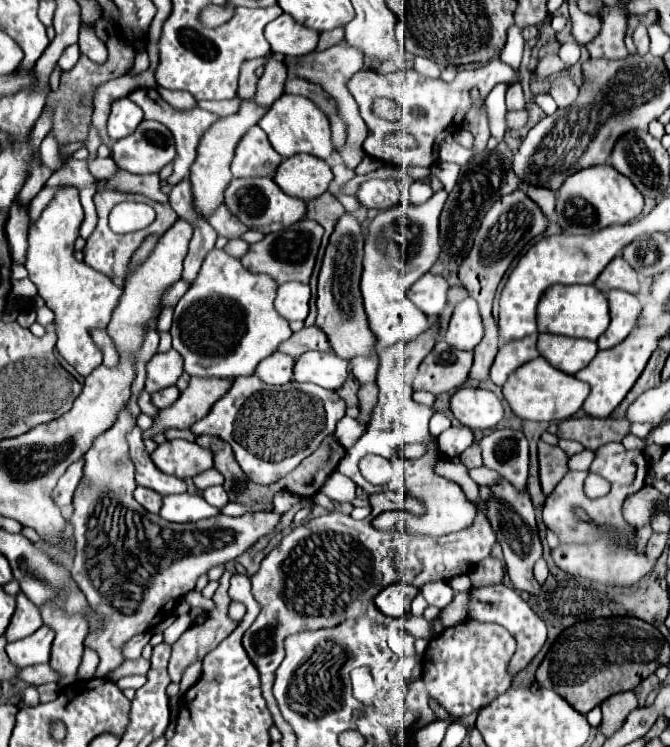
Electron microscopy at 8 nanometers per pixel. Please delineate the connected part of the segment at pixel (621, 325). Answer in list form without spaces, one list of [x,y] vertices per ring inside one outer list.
[[[610,290],[608,292],[608,306],[610,306],[610,326],[598,338],[598,348],[606,350],[620,344],[636,326],[636,320],[642,312],[642,304],[634,294],[624,290]]]

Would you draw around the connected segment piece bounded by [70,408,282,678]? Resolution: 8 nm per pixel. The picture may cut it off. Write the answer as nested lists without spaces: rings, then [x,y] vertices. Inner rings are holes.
[[[124,408],[114,426],[94,440],[92,448],[84,456],[86,464],[82,484],[90,480],[90,488],[82,488],[82,484],[78,486],[74,496],[74,514],[70,518],[76,540],[76,556],[70,572],[90,604],[94,604],[98,614],[106,620],[104,628],[88,634],[84,642],[100,654],[94,678],[106,678],[116,670],[124,662],[120,652],[122,644],[140,632],[152,630],[160,622],[160,610],[162,620],[170,616],[174,612],[174,604],[186,592],[194,590],[200,574],[208,572],[216,564],[226,564],[238,558],[262,536],[270,534],[282,520],[282,514],[278,512],[256,512],[240,518],[220,514],[198,522],[174,524],[162,520],[158,514],[150,514],[132,496],[136,488],[134,464],[130,464],[126,444],[126,432],[130,432],[132,426],[134,418]],[[124,586],[138,586],[138,602],[134,606],[130,602],[132,598],[124,596],[132,594],[124,590]]]

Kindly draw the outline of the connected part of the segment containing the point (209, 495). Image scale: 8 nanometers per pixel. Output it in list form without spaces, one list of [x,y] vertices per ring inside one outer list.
[[[222,486],[206,488],[206,490],[202,492],[202,496],[208,500],[208,504],[212,504],[212,506],[216,506],[216,508],[222,508],[222,506],[228,504],[228,494],[226,494],[226,490],[224,490]]]

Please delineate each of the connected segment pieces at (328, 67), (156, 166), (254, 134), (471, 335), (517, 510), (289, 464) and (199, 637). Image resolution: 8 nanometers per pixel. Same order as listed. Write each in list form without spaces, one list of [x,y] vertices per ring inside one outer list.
[[[338,44],[338,46],[332,46],[332,48],[328,48],[324,52],[318,52],[318,54],[310,52],[310,54],[298,58],[294,64],[288,64],[288,72],[290,74],[296,74],[300,78],[306,78],[306,80],[312,80],[312,82],[320,84],[338,102],[338,112],[340,112],[340,118],[344,120],[346,132],[348,132],[346,142],[352,144],[352,146],[362,146],[362,142],[366,138],[366,124],[358,116],[358,106],[356,106],[354,98],[350,96],[348,88],[346,88],[346,82],[350,80],[350,76],[354,72],[360,71],[363,67],[363,54],[354,52],[354,48],[350,48],[348,44]]]
[[[144,120],[134,134],[114,142],[112,158],[132,174],[156,174],[176,156],[174,138],[164,124]]]
[[[252,126],[238,142],[234,160],[232,160],[232,174],[236,178],[246,176],[274,176],[278,164],[282,162],[282,156],[270,148],[270,142],[266,140],[266,134],[262,128]]]
[[[466,298],[454,308],[450,326],[444,334],[444,340],[458,350],[472,350],[484,336],[482,318],[478,316],[478,306],[474,300]]]
[[[506,480],[492,486],[492,492],[494,492],[494,496],[486,502],[488,504],[488,520],[490,520],[490,524],[496,532],[496,538],[504,550],[508,578],[516,590],[528,592],[530,596],[540,596],[542,588],[534,580],[532,568],[542,558],[542,544],[538,538],[538,526],[536,526],[534,506],[530,502],[530,496],[528,496],[528,492],[522,492],[522,494],[514,492],[514,486]]]
[[[252,374],[234,380],[230,392],[220,398],[190,430],[196,436],[210,434],[226,440],[248,480],[256,484],[272,484],[292,472],[322,444],[326,436],[334,434],[336,424],[344,414],[346,404],[332,390],[300,382],[270,386],[262,384],[262,380]]]
[[[226,570],[224,576],[220,578],[220,586],[218,586],[216,594],[212,596],[212,600],[214,600],[214,610],[208,612],[208,616],[204,618],[204,622],[202,622],[202,624],[194,624],[192,628],[188,628],[188,630],[180,636],[180,640],[178,640],[176,644],[172,644],[172,658],[170,658],[170,664],[168,664],[168,672],[170,672],[172,682],[180,682],[184,670],[186,670],[190,664],[202,660],[202,658],[204,658],[208,652],[212,652],[224,638],[228,638],[228,636],[234,632],[234,628],[238,626],[238,622],[234,622],[234,620],[228,616],[228,604],[230,604],[228,586],[230,586],[230,576],[232,576],[232,572]]]

